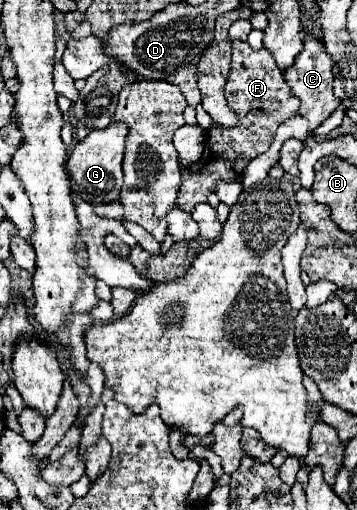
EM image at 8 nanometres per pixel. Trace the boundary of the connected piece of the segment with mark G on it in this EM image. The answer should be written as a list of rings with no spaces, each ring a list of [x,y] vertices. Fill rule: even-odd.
[[[109,124],[103,130],[93,130],[89,136],[75,146],[67,160],[67,172],[69,178],[75,182],[75,190],[81,196],[81,200],[89,204],[109,204],[119,200],[119,190],[123,184],[123,150],[125,150],[125,124]]]

